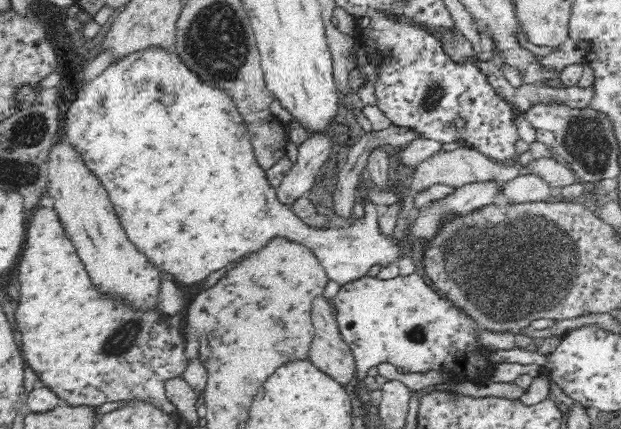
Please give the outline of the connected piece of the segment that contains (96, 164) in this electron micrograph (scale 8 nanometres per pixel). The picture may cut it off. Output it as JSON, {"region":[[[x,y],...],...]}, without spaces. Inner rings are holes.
{"region":[[[152,45],[113,60],[102,74],[88,84],[82,84],[76,92],[76,100],[70,104],[64,128],[88,168],[92,168],[110,192],[110,200],[118,210],[128,238],[154,264],[185,284],[203,281],[210,272],[224,268],[244,252],[256,252],[256,248],[266,246],[272,239],[286,239],[309,248],[326,269],[329,280],[340,285],[355,283],[367,276],[371,266],[390,264],[411,252],[415,240],[433,237],[446,217],[463,215],[496,202],[504,184],[502,180],[485,180],[455,188],[452,194],[420,209],[404,240],[396,240],[380,231],[379,216],[370,199],[364,199],[364,216],[355,219],[348,227],[321,229],[310,226],[277,199],[277,189],[268,182],[266,169],[259,165],[248,125],[238,111],[234,97],[226,89],[206,86],[178,52],[170,52],[162,45]],[[168,96],[172,96],[172,102],[166,100]]]}

